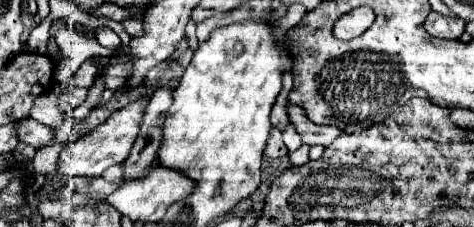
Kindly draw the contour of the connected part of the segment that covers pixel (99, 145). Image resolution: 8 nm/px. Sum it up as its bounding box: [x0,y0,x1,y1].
[57,97,149,177]

